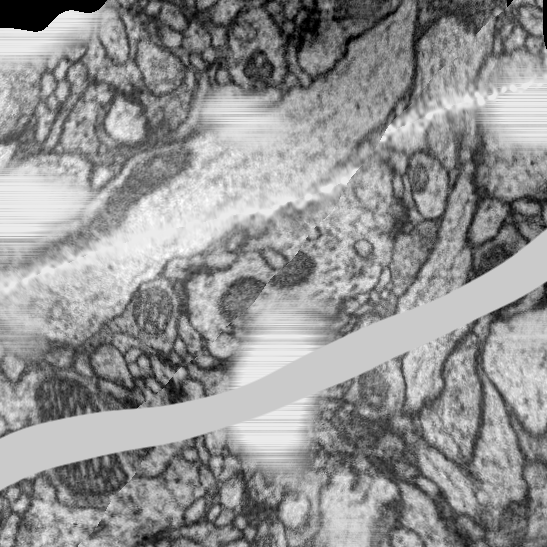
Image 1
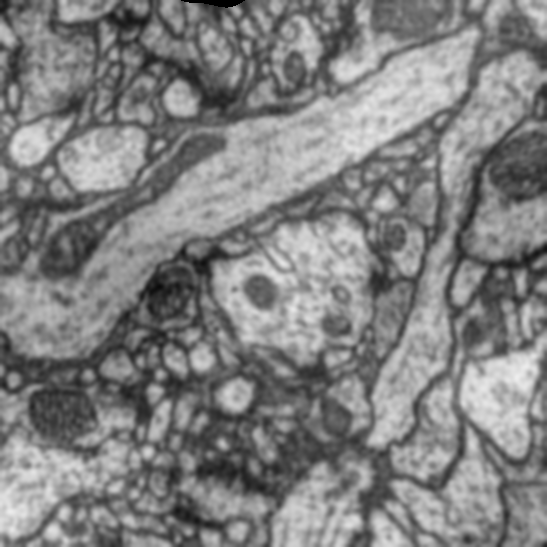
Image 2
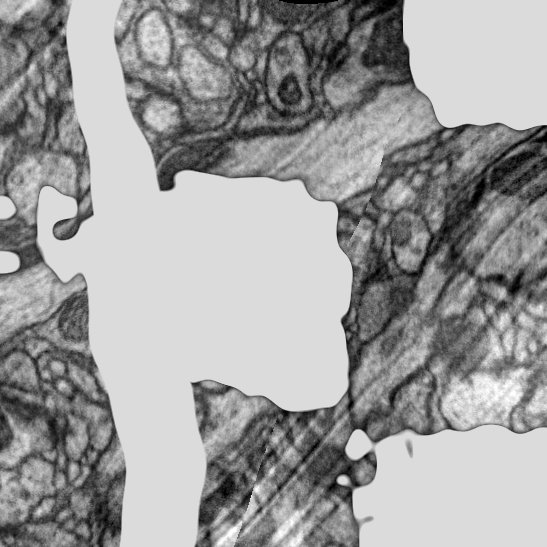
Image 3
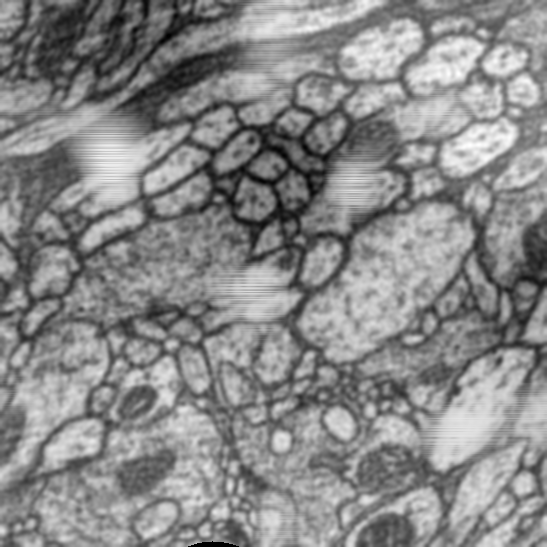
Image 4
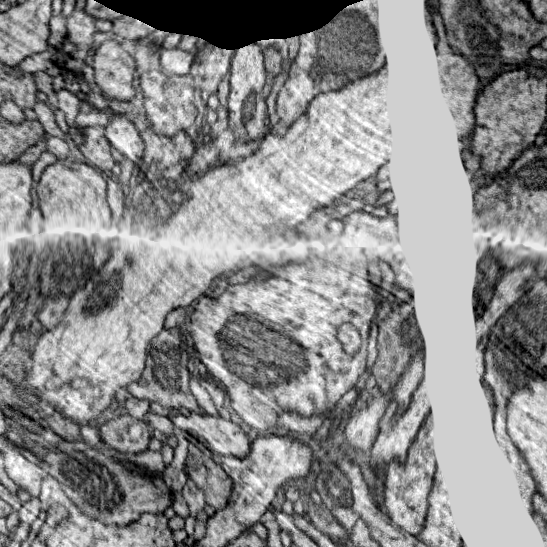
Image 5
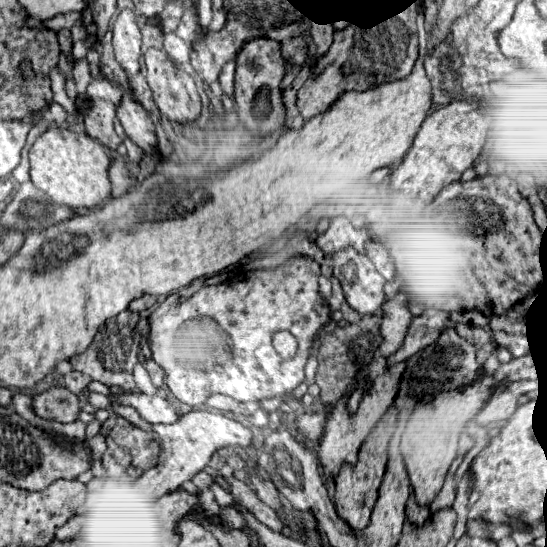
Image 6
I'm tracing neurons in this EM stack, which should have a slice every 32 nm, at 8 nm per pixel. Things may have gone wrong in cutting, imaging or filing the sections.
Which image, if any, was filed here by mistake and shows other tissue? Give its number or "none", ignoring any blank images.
4

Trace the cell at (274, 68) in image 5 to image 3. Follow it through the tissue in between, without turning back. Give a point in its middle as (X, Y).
(316, 36)

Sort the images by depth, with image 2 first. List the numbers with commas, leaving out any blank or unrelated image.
2, 1, 3, 6, 5

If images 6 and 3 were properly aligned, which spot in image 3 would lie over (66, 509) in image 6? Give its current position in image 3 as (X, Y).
(38, 489)

